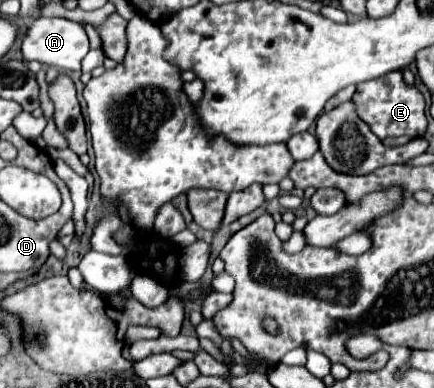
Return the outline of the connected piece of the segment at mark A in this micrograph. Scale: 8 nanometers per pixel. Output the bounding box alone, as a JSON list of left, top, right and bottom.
[22,16,88,70]

